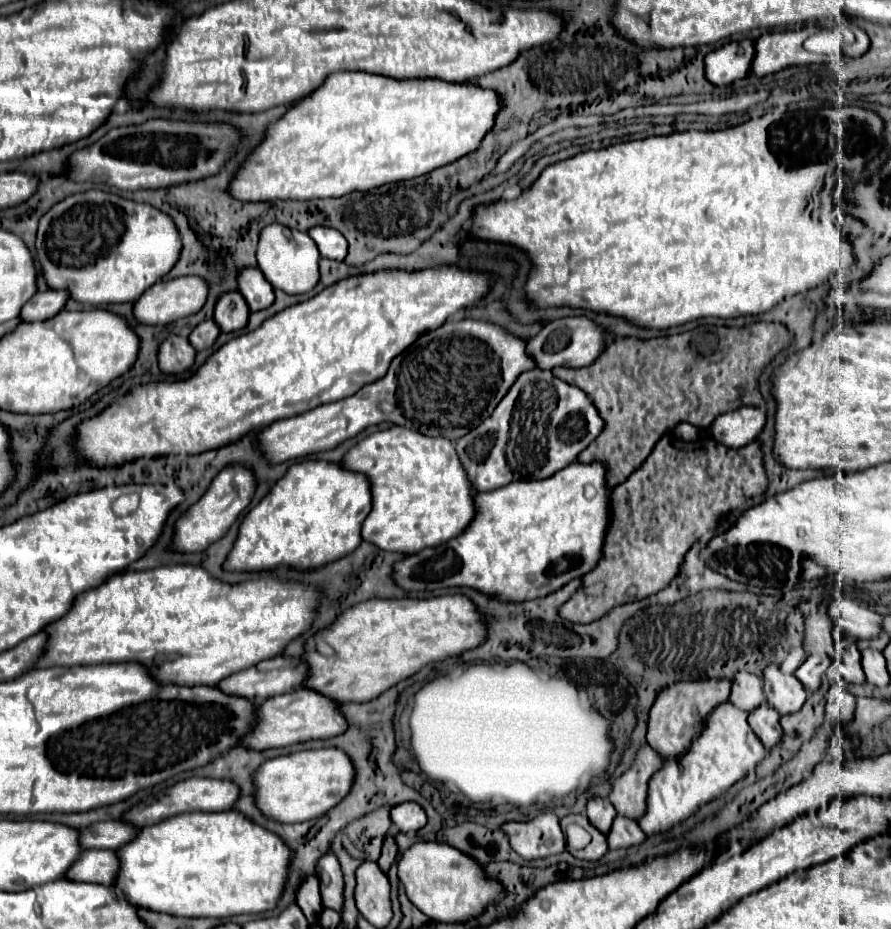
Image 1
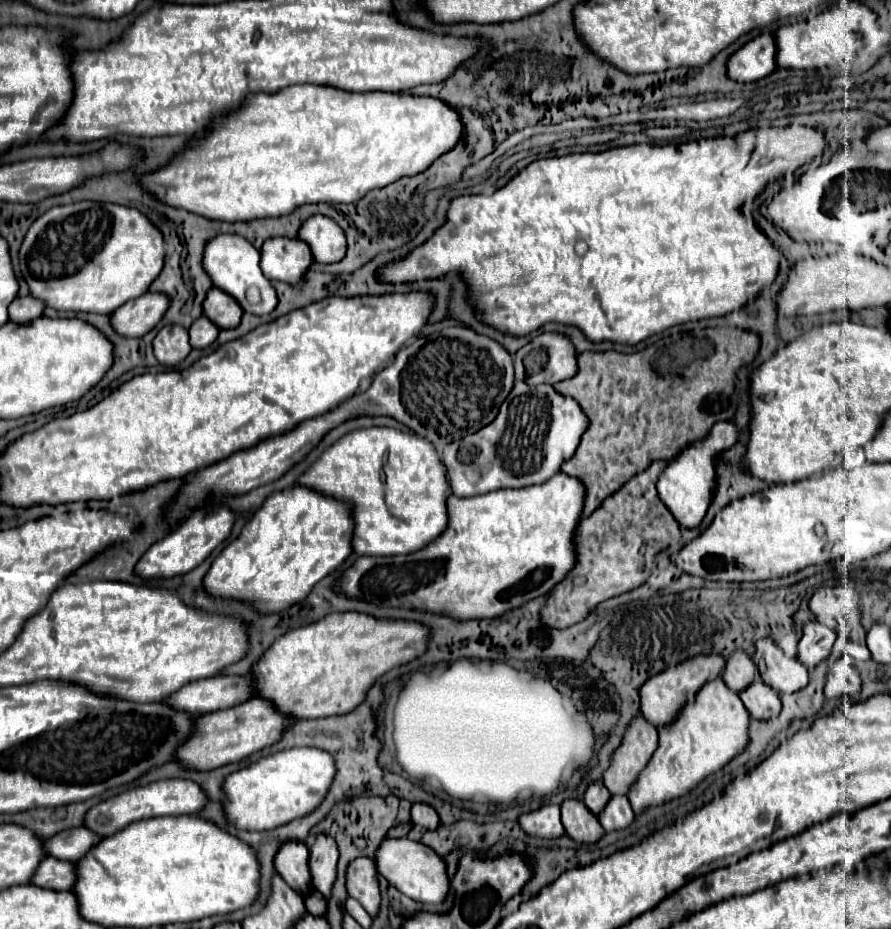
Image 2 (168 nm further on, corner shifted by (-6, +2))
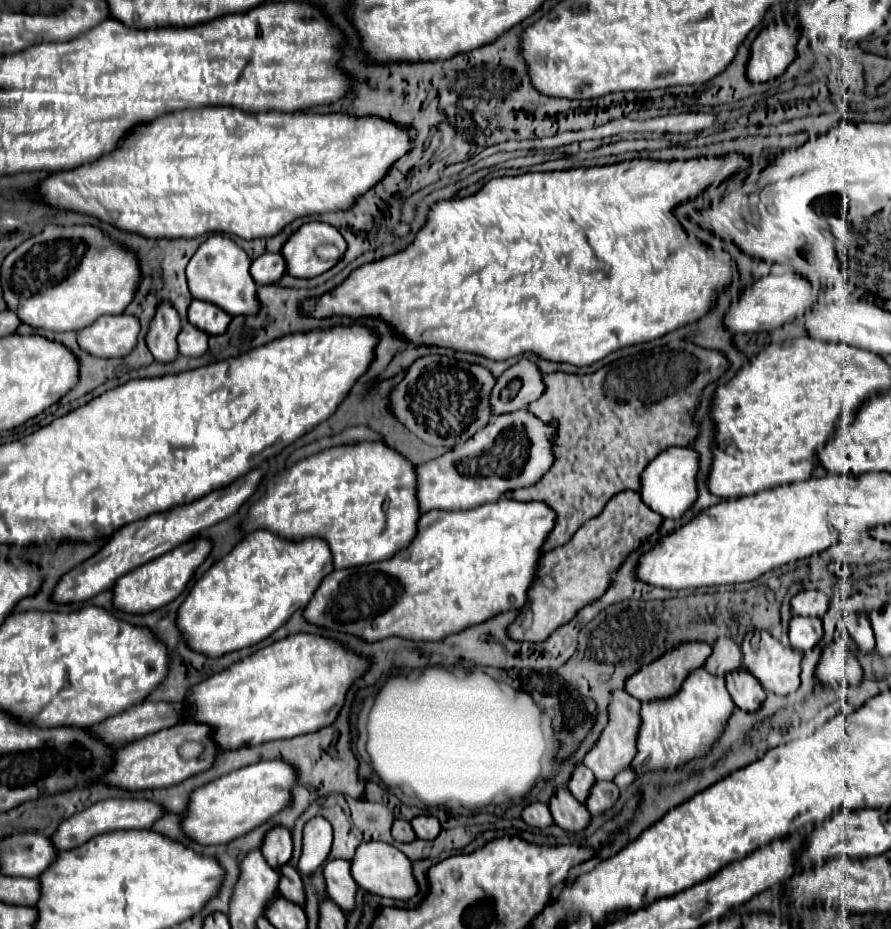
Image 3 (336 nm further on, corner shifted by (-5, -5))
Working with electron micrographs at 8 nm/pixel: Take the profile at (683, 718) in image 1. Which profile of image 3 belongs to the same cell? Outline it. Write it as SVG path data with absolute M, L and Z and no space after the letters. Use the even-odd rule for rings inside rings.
M683 644L683 648L675 648L675 652L667 652L667 656L663 656L663 660L655 660L655 664L649 664L647 668L643 668L643 672L637 672L635 676L631 676L631 680L627 680L627 684L625 684L625 690L627 690L627 694L631 694L633 698L637 698L641 702L671 698L681 690L683 682L687 680L687 676L693 670L705 666L711 652L713 650L709 644Z

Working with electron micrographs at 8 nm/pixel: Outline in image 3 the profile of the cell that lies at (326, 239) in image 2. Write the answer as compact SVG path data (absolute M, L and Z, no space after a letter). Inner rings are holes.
M309 222L303 224L283 246L281 254L287 260L287 272L295 278L315 278L329 268L333 268L345 254L347 244L343 244L343 236L335 232L329 224ZM323 244L333 244L339 250L337 260L321 260L315 250Z

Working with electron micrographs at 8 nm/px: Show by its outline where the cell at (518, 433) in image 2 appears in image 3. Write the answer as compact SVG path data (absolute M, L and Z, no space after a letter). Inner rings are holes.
M527 408L495 416L487 428L479 430L463 446L457 446L417 468L419 508L423 508L423 512L433 508L471 510L487 502L497 502L505 492L537 484L555 462L553 444L557 428L557 420L543 422Z

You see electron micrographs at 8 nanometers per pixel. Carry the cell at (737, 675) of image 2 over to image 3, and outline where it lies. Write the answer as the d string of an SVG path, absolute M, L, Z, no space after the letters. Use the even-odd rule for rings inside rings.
M719 640L719 644L713 646L713 654L711 654L711 660L707 660L705 670L715 676L725 678L727 674L731 674L743 666L741 660L743 660L743 652L741 652L739 644L735 648L733 640Z

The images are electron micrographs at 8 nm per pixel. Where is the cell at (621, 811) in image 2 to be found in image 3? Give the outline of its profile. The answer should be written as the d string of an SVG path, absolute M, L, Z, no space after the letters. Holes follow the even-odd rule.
M597 782L597 786L591 790L591 796L587 798L587 810L591 812L591 816L601 816L605 810L611 810L617 800L619 788L613 782Z

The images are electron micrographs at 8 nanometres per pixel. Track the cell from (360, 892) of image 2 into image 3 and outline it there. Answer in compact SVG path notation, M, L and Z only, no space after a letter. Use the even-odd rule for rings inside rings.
M331 860L325 864L325 882L329 898L343 910L355 908L357 882L351 876L349 860Z

